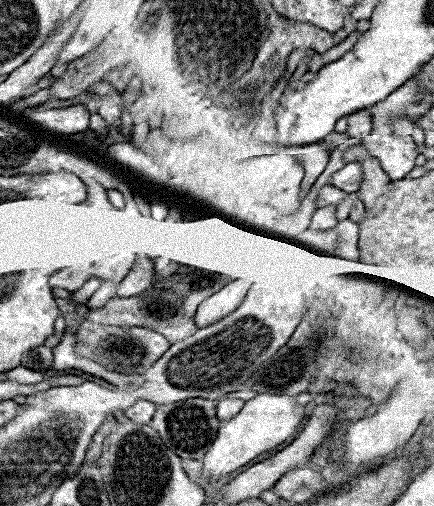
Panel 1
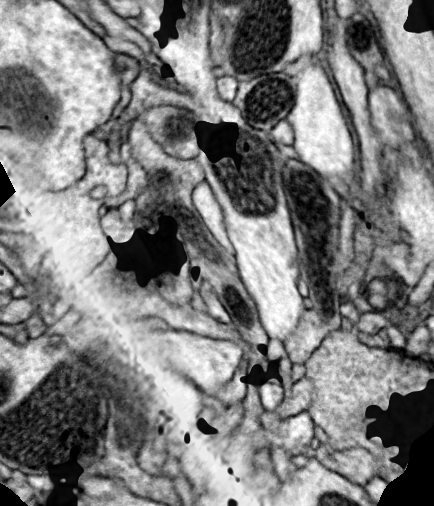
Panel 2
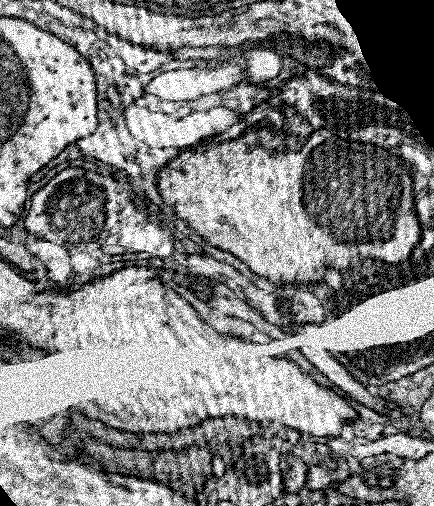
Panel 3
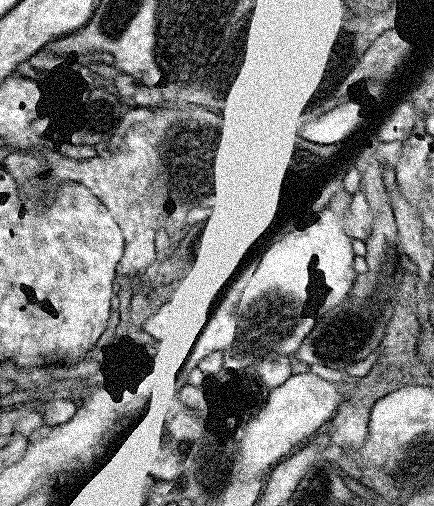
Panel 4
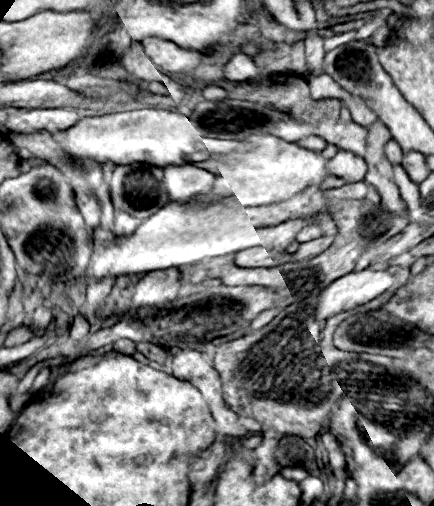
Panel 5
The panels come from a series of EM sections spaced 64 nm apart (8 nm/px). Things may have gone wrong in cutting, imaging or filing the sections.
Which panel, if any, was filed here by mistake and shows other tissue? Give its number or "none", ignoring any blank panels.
3

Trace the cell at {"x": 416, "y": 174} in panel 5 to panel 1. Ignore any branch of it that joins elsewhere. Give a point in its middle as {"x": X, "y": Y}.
{"x": 327, "y": 195}

